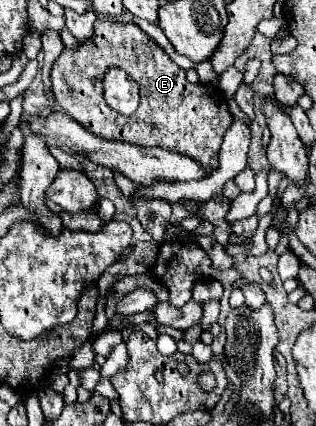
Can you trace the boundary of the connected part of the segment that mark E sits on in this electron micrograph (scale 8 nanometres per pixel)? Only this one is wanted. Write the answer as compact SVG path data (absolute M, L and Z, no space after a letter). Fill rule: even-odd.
M97 16L95 34L77 48L65 48L51 68L53 94L57 104L89 132L107 140L127 140L137 146L161 146L187 154L205 168L219 166L223 134L233 122L221 90L191 84L167 52L133 22L117 22L111 16ZM111 66L125 68L141 88L141 104L135 114L123 116L103 102L101 82Z

